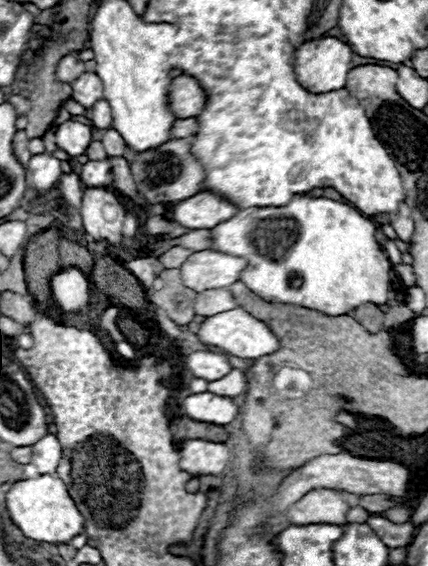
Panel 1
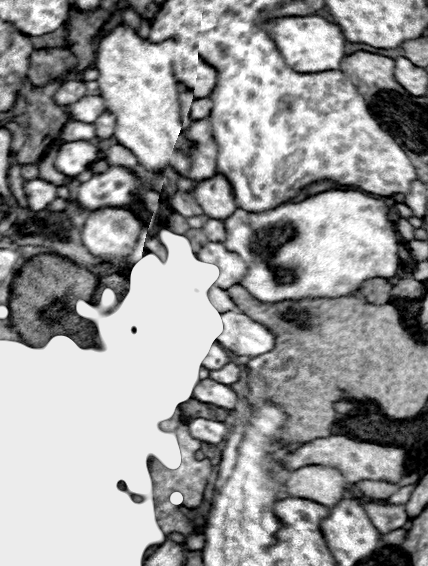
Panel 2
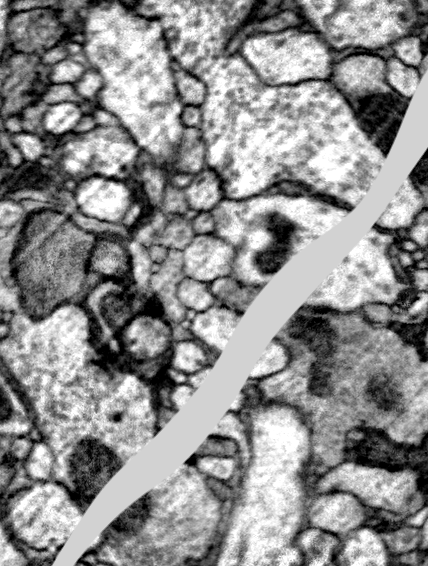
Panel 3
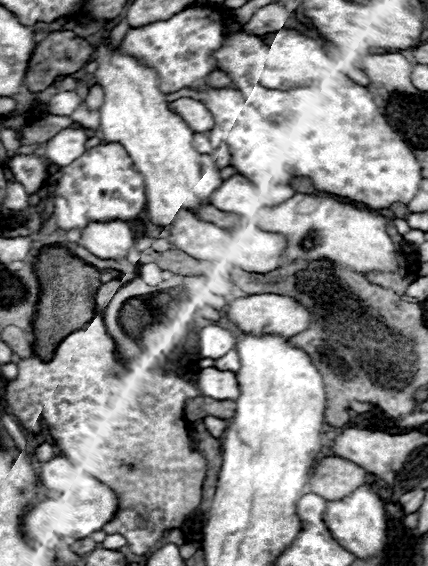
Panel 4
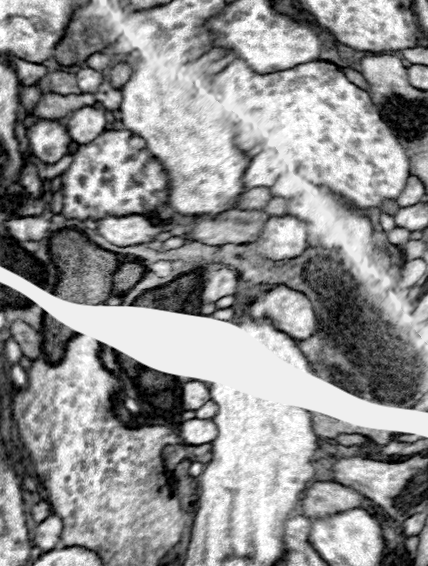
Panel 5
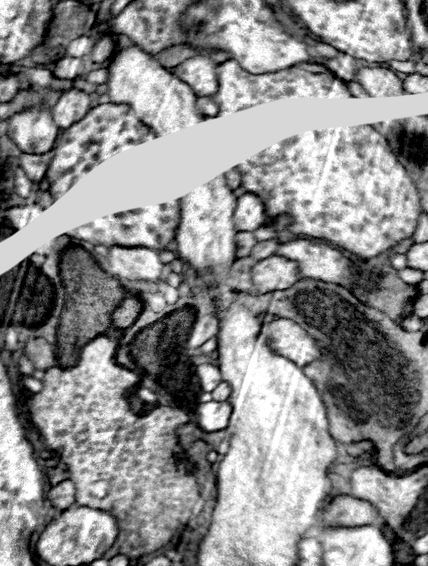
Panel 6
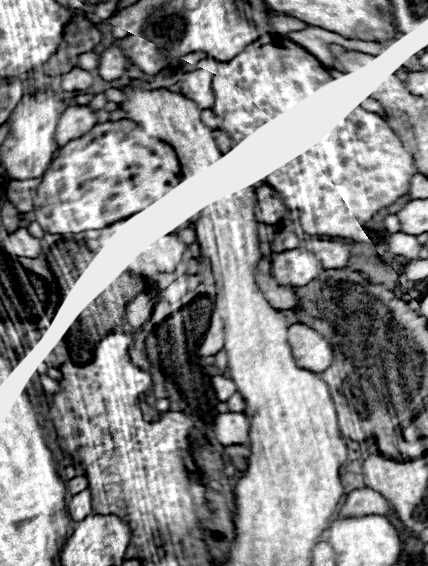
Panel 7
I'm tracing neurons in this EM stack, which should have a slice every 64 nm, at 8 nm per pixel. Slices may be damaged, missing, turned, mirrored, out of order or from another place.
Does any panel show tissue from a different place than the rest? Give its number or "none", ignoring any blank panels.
none

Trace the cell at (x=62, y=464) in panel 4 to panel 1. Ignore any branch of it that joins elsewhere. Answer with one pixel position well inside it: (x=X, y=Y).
(x=47, y=454)

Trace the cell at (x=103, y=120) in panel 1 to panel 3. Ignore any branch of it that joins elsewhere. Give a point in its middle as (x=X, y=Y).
(x=88, y=88)

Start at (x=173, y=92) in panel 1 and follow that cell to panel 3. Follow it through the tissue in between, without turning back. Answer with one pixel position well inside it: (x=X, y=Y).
(x=192, y=92)

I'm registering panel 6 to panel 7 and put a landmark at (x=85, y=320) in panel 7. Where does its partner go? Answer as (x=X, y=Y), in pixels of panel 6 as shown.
(x=76, y=322)

